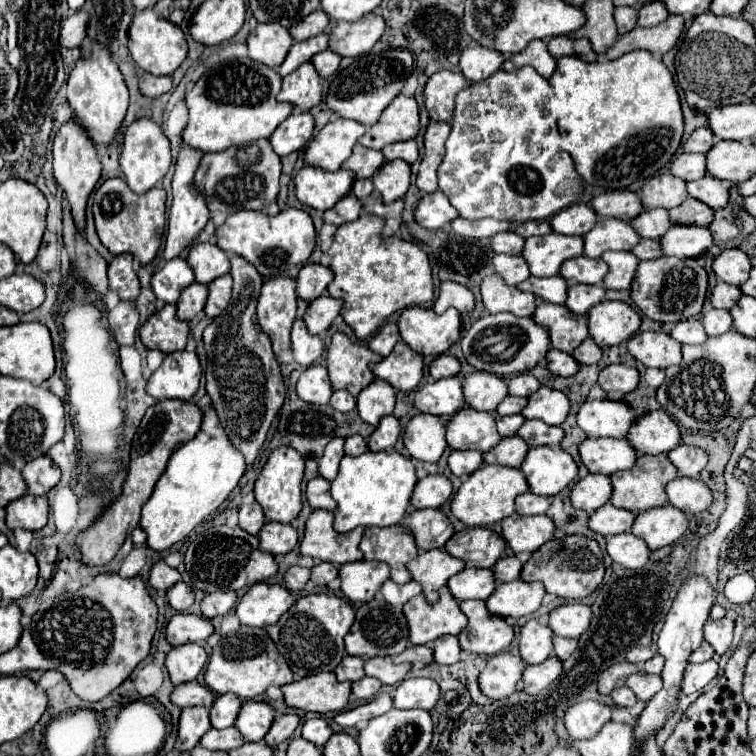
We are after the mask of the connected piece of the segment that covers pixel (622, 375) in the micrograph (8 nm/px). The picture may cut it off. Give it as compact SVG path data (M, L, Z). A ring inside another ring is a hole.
M612 364L612 366L606 366L602 372L600 372L600 378L598 378L598 384L602 390L606 392L622 392L622 394L628 394L632 390L636 390L640 382L640 374L634 366L628 366L628 364Z

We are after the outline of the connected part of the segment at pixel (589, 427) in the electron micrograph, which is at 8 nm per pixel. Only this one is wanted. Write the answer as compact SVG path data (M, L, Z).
M588 400L578 410L578 426L590 438L626 438L634 420L632 408L622 400Z

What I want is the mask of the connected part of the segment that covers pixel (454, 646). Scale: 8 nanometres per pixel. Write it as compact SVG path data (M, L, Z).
M442 636L434 642L434 660L438 664L456 664L462 658L462 650L456 636Z

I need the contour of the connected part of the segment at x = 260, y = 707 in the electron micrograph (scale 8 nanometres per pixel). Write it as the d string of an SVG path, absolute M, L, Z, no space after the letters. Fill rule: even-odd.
M250 700L242 704L234 726L242 730L242 736L246 742L260 742L268 734L274 722L274 716L276 716L276 710L268 702Z

